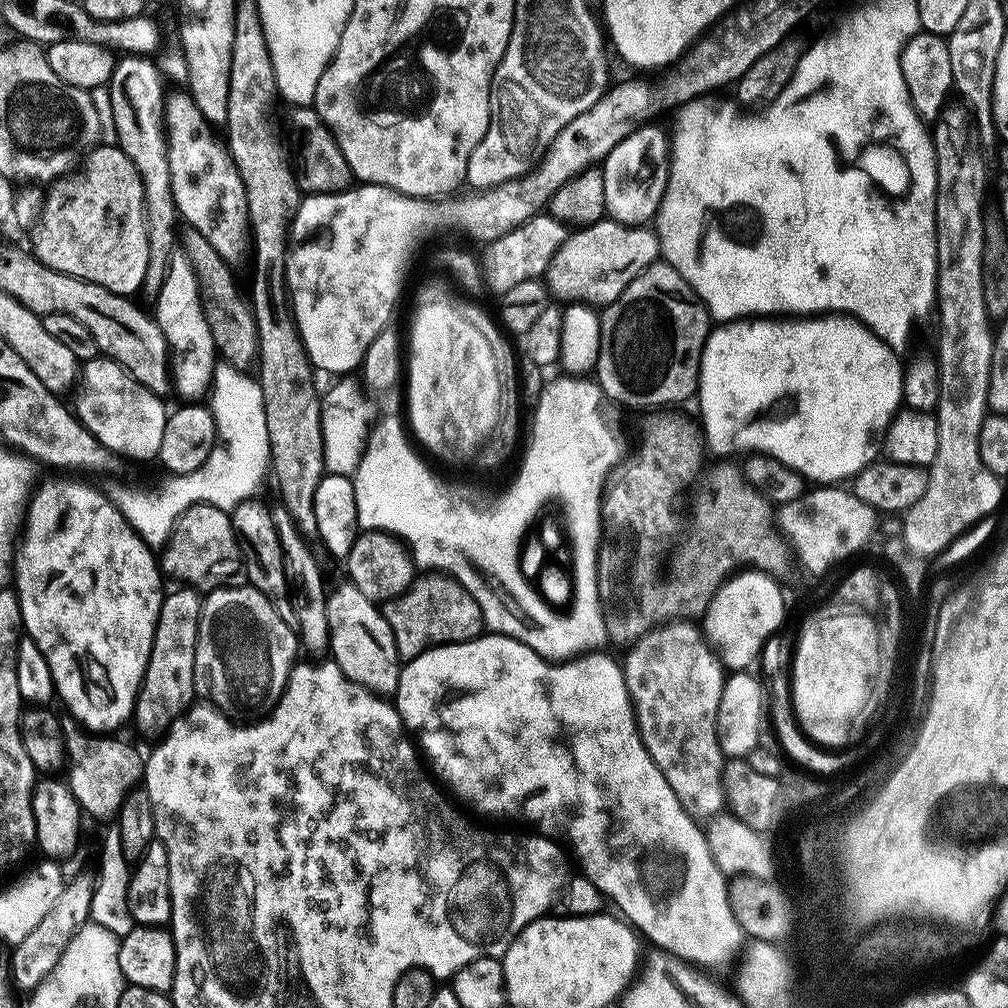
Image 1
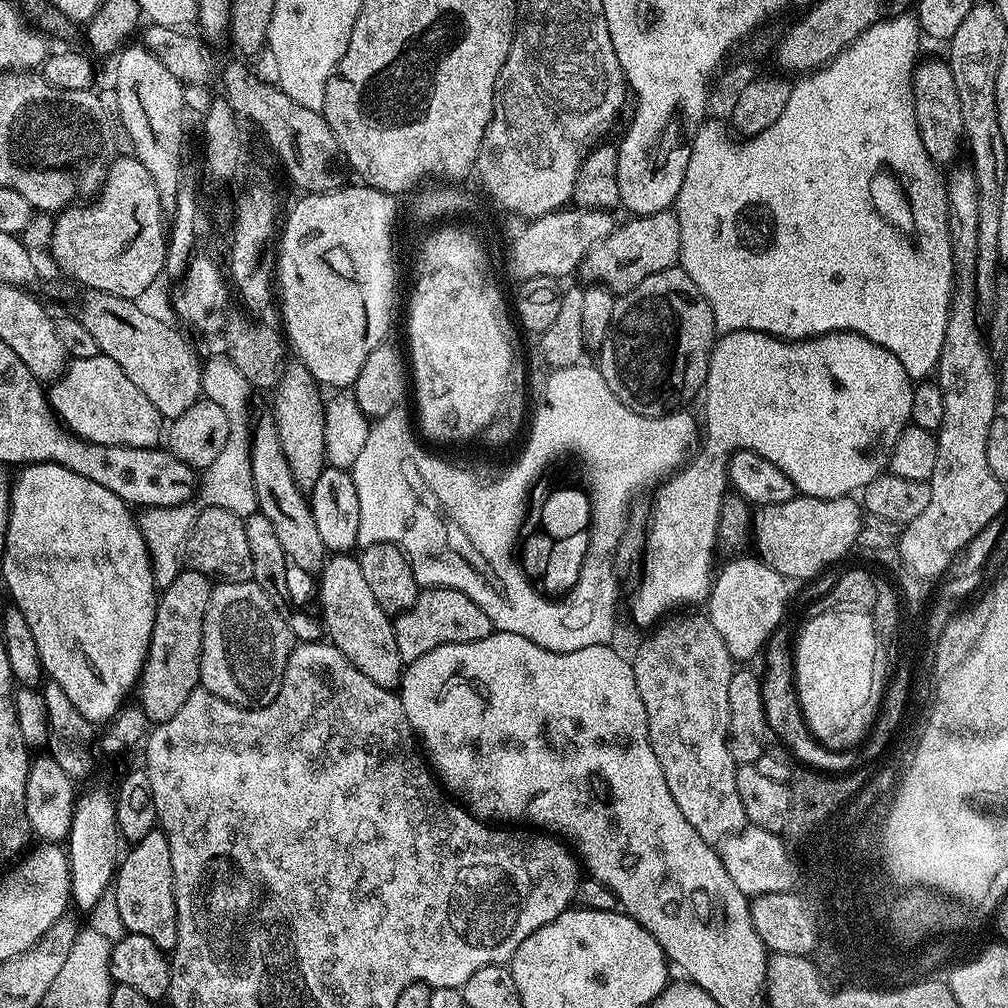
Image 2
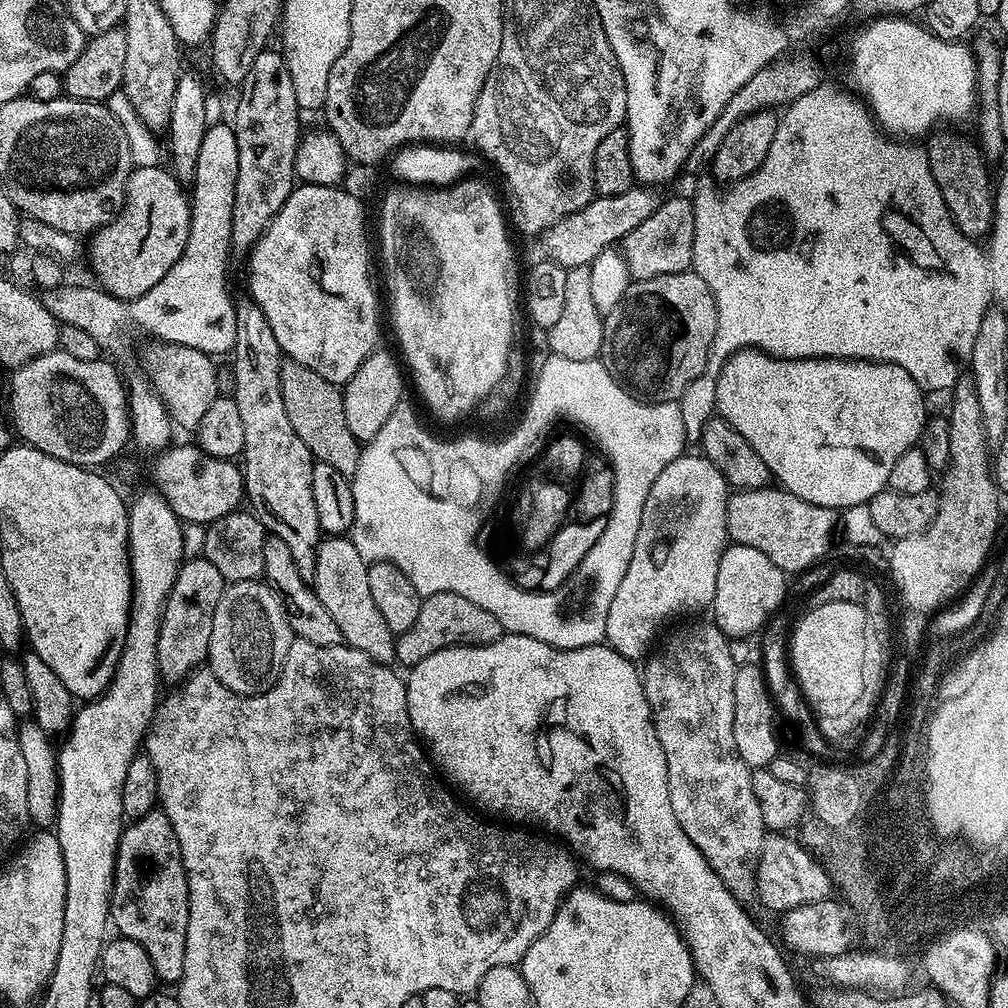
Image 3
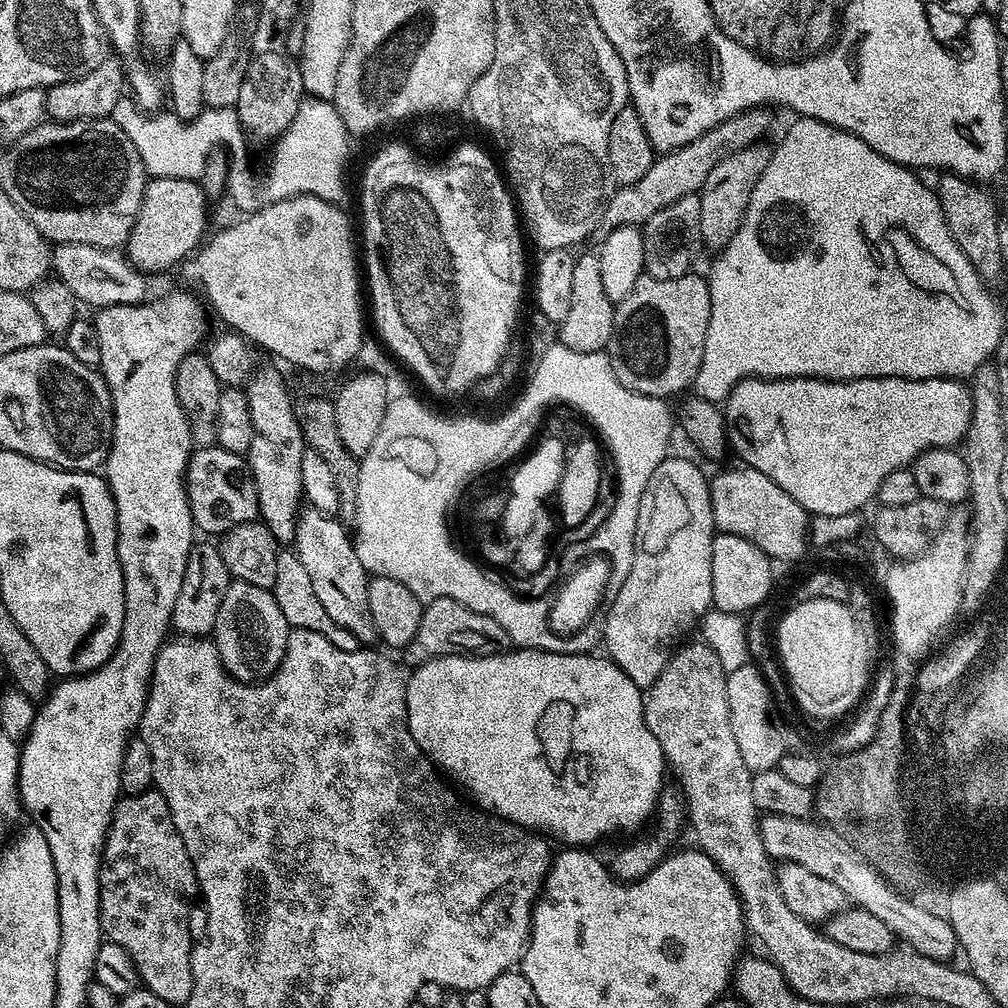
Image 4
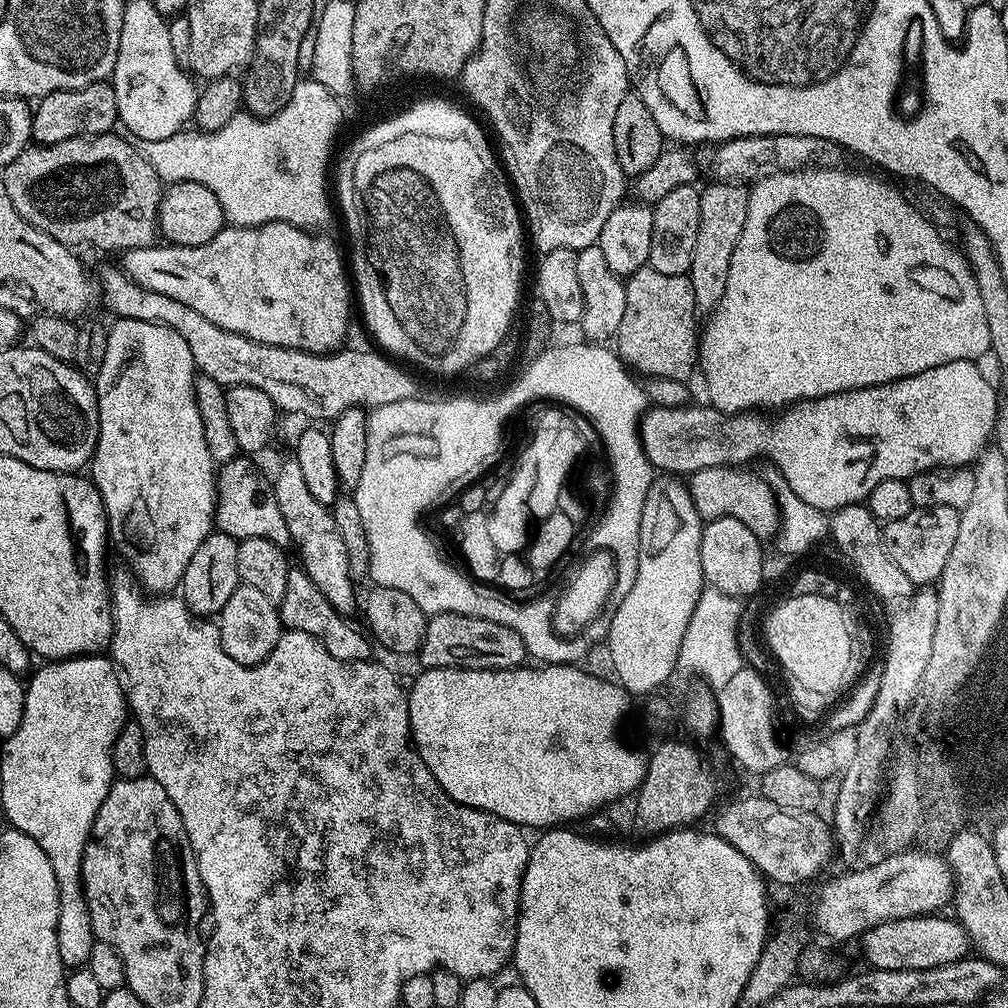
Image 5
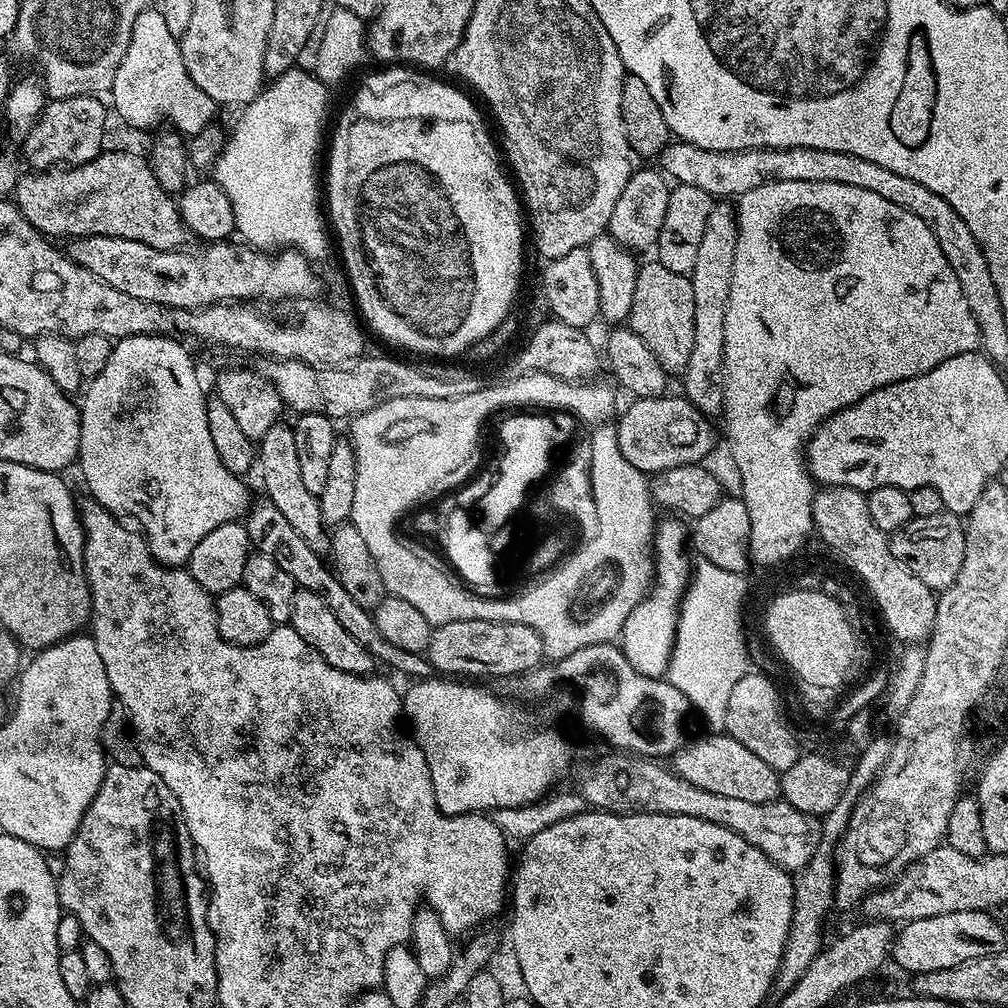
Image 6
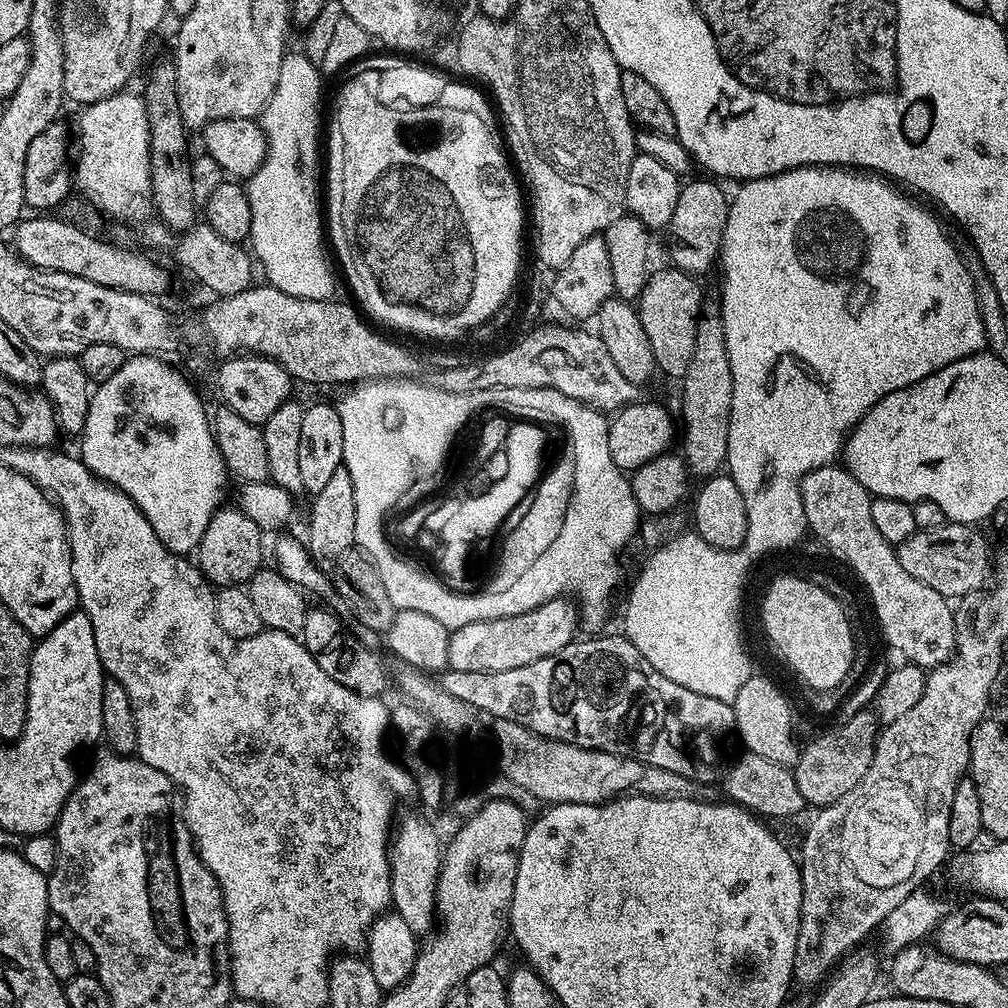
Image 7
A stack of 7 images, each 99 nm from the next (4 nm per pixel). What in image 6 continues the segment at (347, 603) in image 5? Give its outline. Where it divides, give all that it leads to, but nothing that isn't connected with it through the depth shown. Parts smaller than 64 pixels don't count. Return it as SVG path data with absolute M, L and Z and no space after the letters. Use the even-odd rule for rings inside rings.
M281 422L275 424L266 432L258 442L258 472L264 479L263 495L271 500L274 506L294 526L294 530L302 538L306 538L306 546L310 550L321 554L327 553L330 548L330 528L324 523L320 498L310 494L302 483L300 463L298 463L298 449L294 443L294 430L292 424Z

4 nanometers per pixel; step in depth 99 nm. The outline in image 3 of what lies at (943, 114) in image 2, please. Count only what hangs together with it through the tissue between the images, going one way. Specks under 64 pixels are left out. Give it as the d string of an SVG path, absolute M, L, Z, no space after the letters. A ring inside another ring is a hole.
M940 130L927 137L928 165L930 174L934 174L934 182L938 182L938 190L942 190L942 198L954 226L976 242L981 239L979 236L987 237L992 231L994 184L992 180L988 181L989 165L979 147L956 132L959 131Z

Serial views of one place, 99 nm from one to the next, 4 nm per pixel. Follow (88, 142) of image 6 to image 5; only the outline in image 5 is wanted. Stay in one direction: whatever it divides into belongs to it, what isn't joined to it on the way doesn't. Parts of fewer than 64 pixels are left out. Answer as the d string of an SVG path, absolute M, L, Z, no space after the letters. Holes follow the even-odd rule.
M107 81L74 91L54 91L41 97L33 109L32 140L36 144L53 144L74 137L107 135L118 119L117 94Z

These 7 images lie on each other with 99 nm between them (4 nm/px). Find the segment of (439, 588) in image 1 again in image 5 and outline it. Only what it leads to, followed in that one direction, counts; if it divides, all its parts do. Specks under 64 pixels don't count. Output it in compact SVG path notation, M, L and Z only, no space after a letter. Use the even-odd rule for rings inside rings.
M440 612L437 616L428 616L426 634L420 643L418 653L419 667L426 668L493 668L506 670L507 668L519 668L529 659L526 646L510 626L502 626L498 622L490 622L486 618L474 618L466 614L454 614L453 612Z

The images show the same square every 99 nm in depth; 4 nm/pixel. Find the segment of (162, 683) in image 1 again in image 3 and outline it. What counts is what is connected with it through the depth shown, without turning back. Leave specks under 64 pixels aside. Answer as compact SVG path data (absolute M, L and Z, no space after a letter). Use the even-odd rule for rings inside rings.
M203 554L185 559L178 578L166 598L162 626L158 630L158 670L161 681L183 682L207 661L210 646L210 626L214 626L214 610L222 598L226 582L218 574L218 566Z

